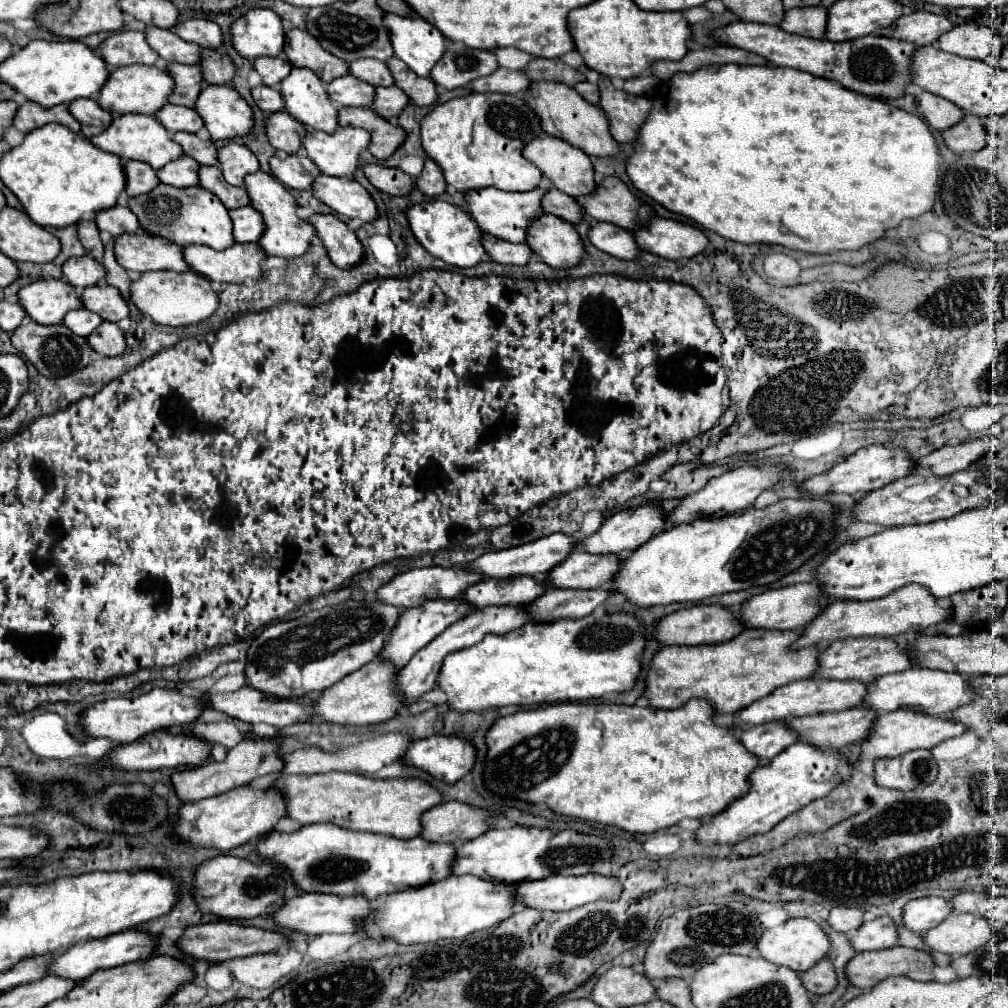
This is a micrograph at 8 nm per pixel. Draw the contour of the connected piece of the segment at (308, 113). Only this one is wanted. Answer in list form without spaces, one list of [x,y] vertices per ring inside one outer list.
[[[294,67],[292,73],[280,83],[280,93],[286,111],[302,121],[306,127],[334,133],[338,129],[338,107],[326,95],[326,83],[310,69]]]

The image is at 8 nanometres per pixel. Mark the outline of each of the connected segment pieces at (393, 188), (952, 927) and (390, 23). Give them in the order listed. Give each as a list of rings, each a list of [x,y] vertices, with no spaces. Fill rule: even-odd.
[[[366,165],[362,169],[376,189],[390,193],[394,197],[408,195],[414,189],[416,179],[410,177],[408,173],[404,173],[402,169],[388,169],[382,165]]]
[[[952,913],[924,935],[926,945],[948,955],[966,955],[994,939],[998,939],[996,929],[986,919],[970,913]]]
[[[386,13],[384,25],[390,29],[394,53],[420,77],[430,77],[430,69],[446,53],[446,37],[422,17]]]

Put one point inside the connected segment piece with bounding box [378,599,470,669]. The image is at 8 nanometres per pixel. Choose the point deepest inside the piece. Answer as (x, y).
(416, 628)

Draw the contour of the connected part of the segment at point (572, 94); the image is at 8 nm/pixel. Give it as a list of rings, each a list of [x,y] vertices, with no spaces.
[[[532,83],[524,95],[526,103],[538,113],[542,121],[542,129],[552,137],[568,141],[572,147],[586,151],[590,157],[616,157],[620,153],[620,145],[610,137],[610,125],[606,125],[606,113],[598,109],[598,105],[590,105],[584,101],[580,93],[562,83]]]

